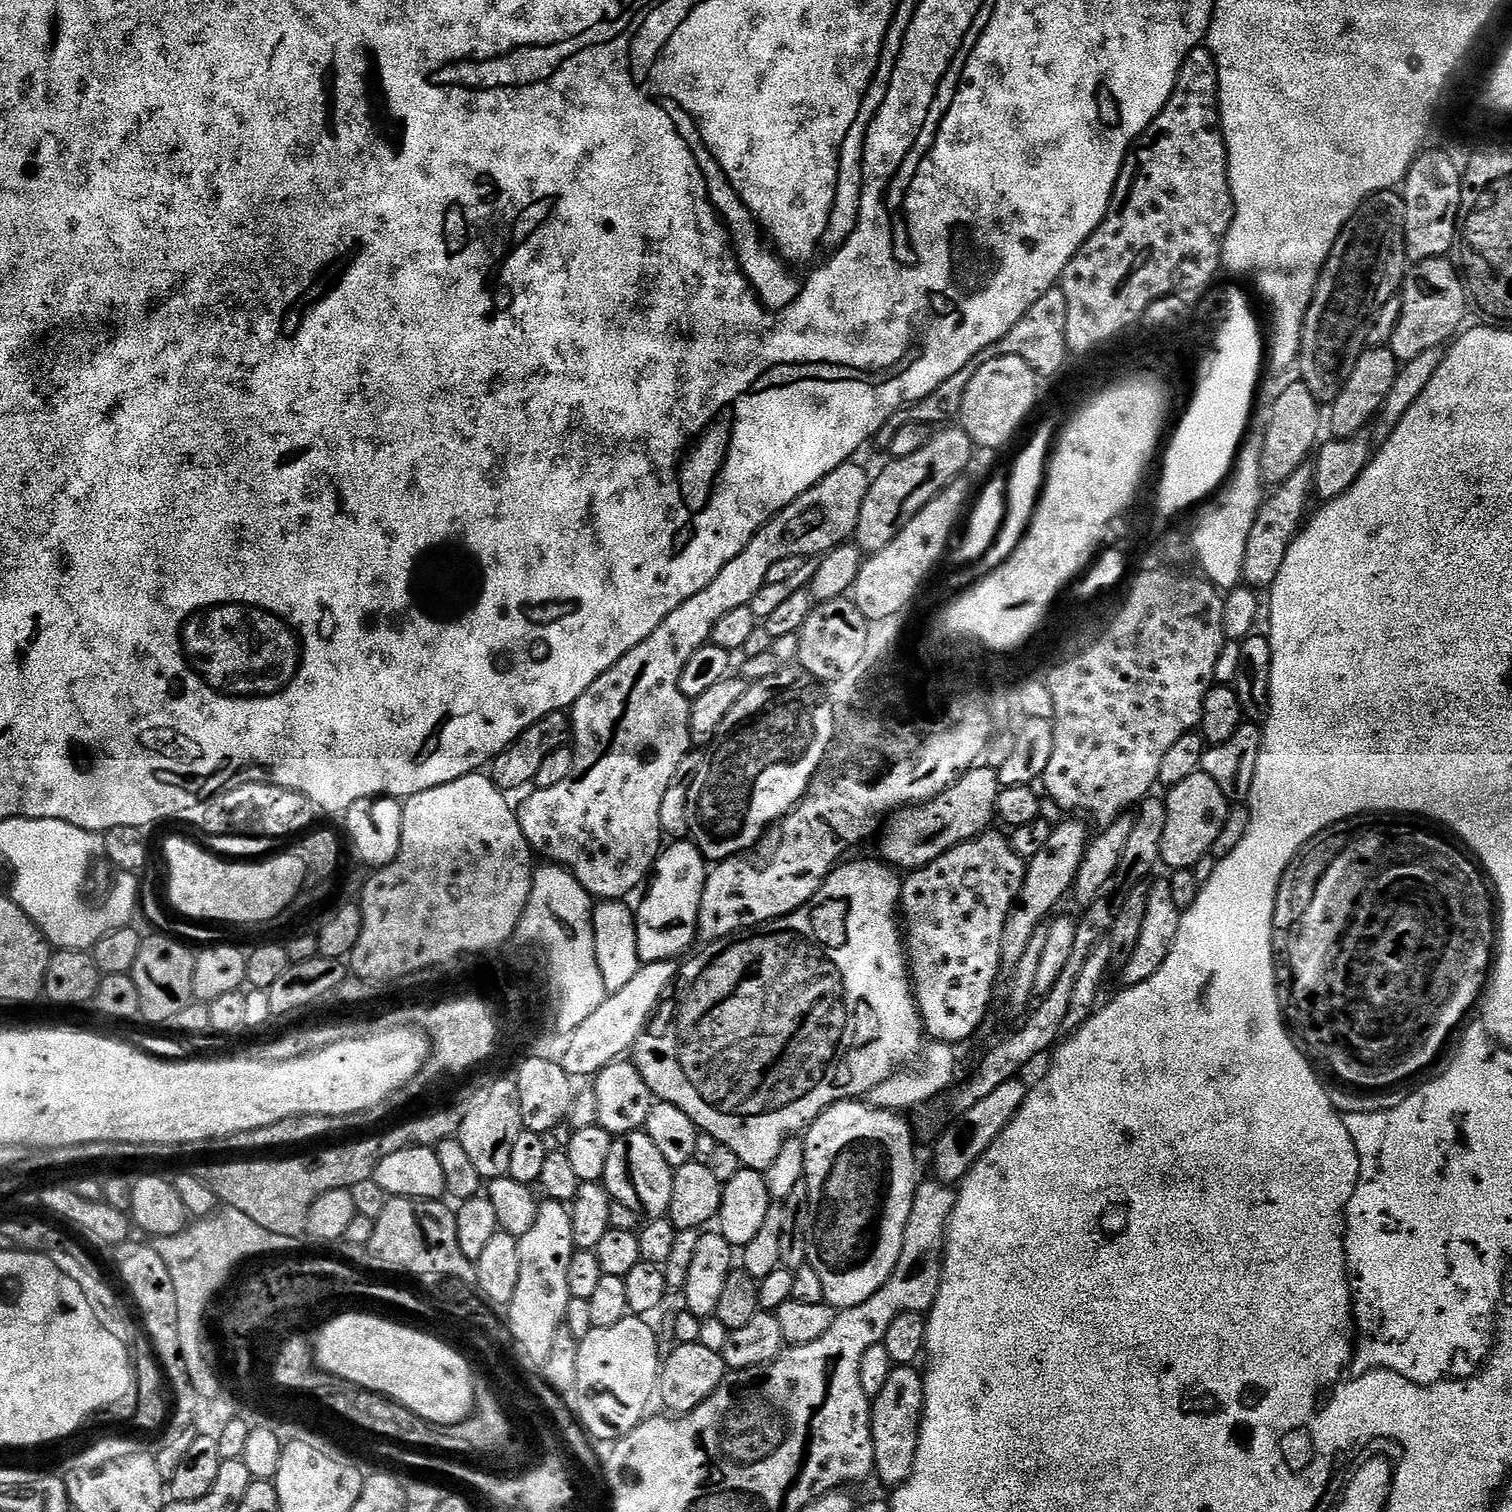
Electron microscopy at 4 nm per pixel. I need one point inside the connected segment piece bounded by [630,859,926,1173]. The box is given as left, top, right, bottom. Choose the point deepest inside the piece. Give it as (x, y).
(767, 1028)

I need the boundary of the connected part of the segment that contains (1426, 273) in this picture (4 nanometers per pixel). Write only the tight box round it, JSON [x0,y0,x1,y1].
[1390,258,1466,362]

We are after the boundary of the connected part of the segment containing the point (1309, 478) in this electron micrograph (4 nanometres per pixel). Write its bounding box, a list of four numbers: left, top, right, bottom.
[1241,463,1314,590]

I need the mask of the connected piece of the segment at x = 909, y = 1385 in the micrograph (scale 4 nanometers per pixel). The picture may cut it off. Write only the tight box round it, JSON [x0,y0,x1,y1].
[870,1366,924,1490]

